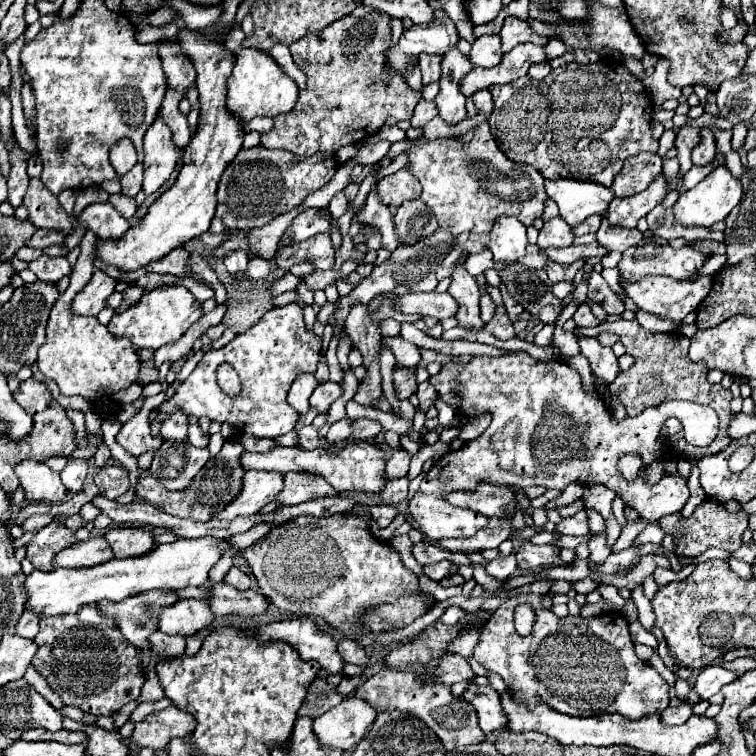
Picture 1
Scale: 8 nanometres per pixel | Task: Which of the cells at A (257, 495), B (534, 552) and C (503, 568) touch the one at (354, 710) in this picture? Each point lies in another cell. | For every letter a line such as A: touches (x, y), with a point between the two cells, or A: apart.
A: apart
B: apart
C: apart

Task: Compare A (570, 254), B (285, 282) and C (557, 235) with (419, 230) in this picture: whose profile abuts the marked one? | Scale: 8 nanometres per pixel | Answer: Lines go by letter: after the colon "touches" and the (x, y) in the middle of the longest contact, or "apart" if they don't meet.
A: apart
B: apart
C: apart

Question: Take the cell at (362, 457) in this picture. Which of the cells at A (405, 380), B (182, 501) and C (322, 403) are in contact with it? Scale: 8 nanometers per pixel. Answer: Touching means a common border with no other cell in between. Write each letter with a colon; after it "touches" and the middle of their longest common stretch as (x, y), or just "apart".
A: apart
B: touches (239, 462)
C: apart

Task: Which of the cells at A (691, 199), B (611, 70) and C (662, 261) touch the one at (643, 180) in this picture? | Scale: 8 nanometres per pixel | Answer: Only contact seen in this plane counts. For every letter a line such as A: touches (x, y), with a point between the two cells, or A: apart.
A: apart
B: touches (627, 158)
C: apart

